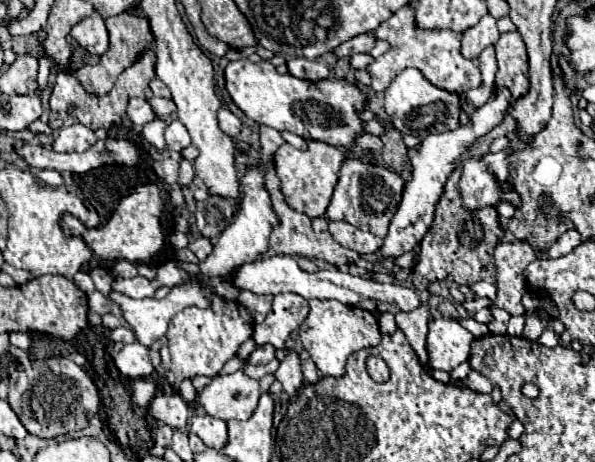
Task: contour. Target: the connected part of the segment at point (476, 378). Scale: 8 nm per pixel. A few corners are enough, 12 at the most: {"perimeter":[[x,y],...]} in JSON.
{"perimeter":[[471,371],[467,387],[481,393],[491,393],[493,385],[479,371]]}

